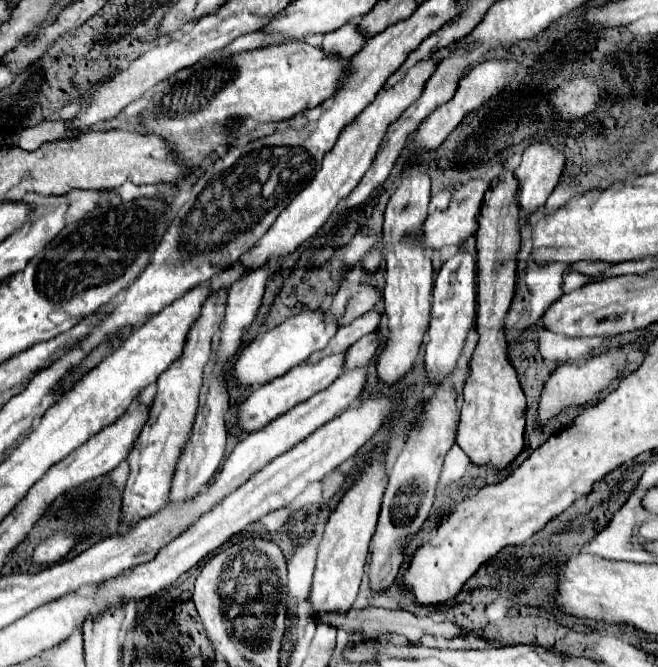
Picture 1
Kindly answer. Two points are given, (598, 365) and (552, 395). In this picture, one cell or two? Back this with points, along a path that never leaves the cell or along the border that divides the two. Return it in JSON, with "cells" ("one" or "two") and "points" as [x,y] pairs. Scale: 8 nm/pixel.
{"cells":"one","points":[[573,379]]}

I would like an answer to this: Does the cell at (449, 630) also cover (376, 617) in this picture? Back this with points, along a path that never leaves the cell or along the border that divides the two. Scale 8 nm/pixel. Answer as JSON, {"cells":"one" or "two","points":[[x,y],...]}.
{"cells":"one","points":[[413,622]]}

